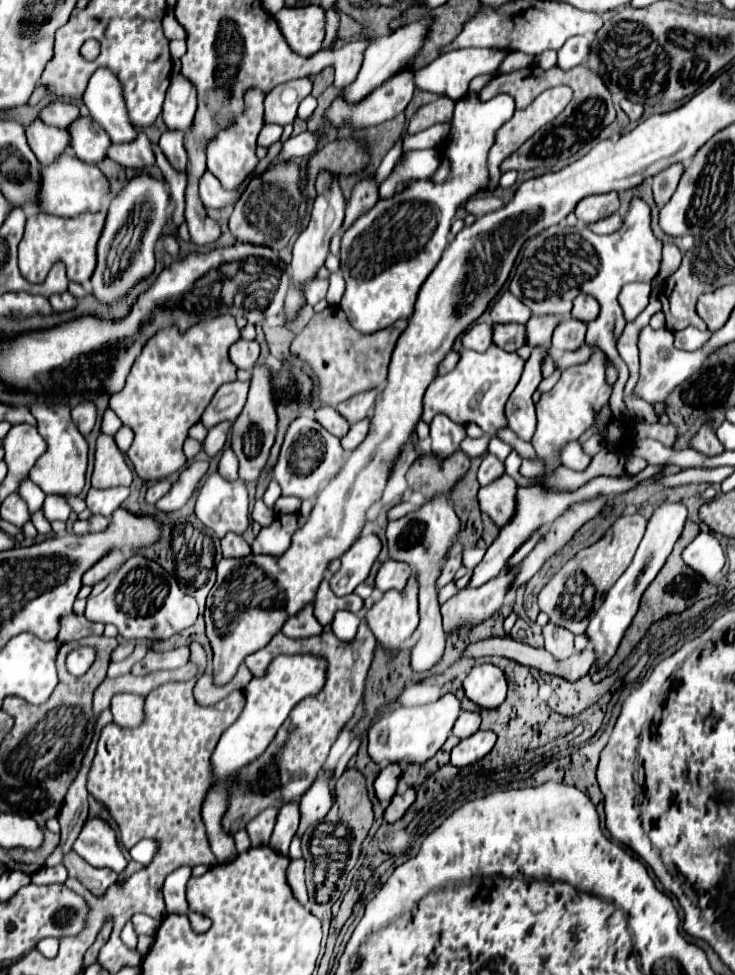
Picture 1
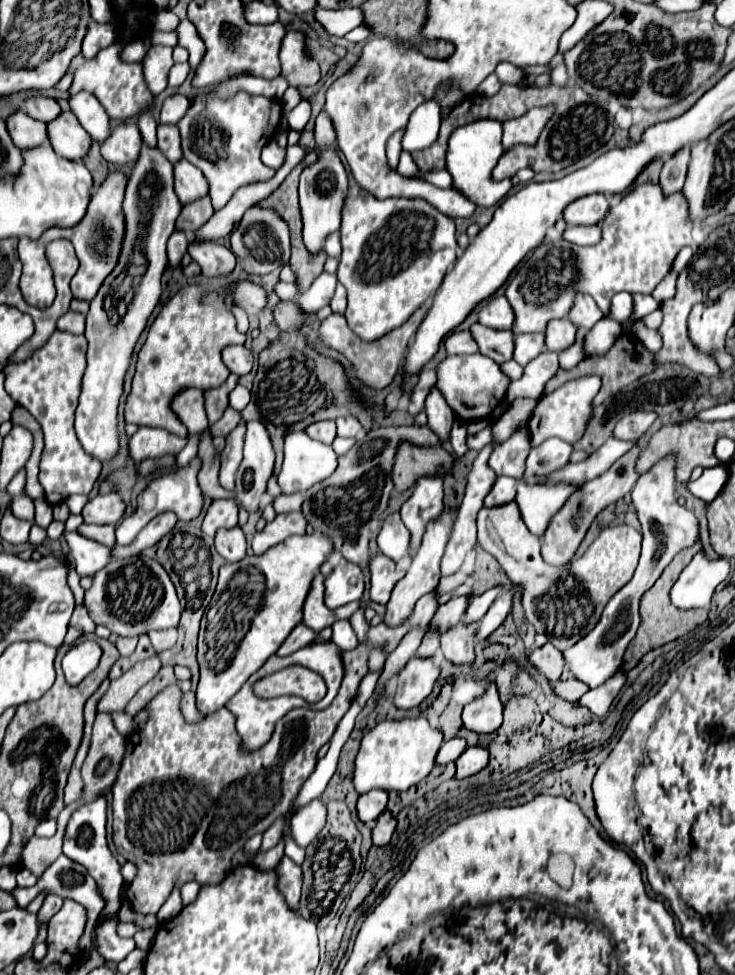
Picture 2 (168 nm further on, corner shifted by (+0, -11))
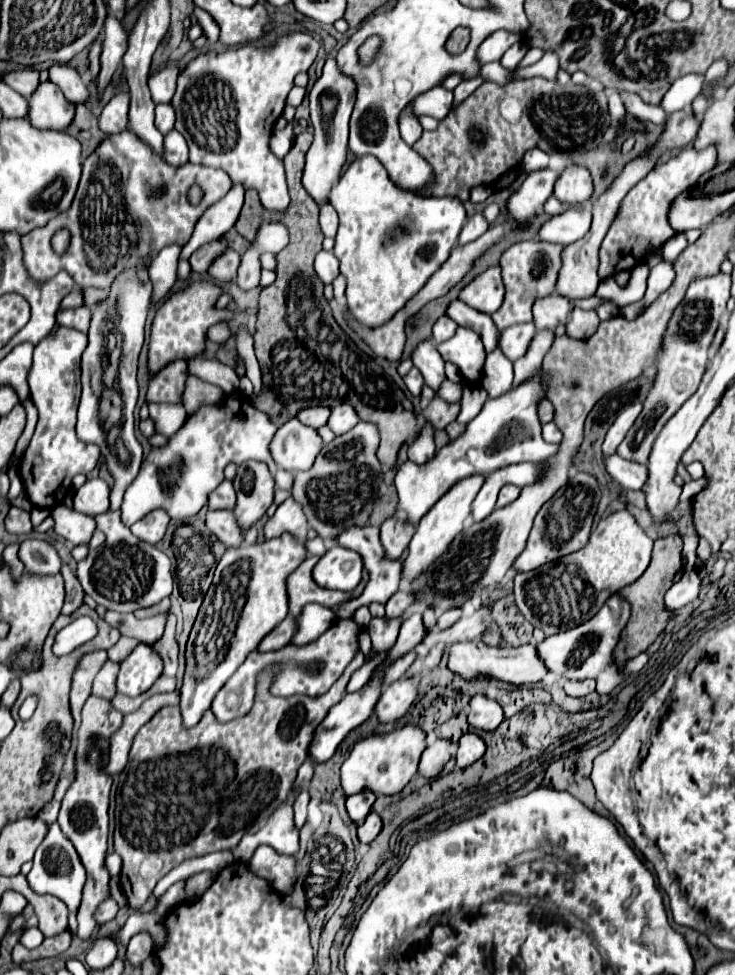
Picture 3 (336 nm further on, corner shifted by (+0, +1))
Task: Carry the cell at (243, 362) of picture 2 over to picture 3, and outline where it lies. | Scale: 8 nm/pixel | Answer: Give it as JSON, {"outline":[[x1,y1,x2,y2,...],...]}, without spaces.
{"outline":[[218,323,218,325,212,325,208,329,208,339,214,343,224,343,228,337,232,337,232,333,230,333,226,323]]}

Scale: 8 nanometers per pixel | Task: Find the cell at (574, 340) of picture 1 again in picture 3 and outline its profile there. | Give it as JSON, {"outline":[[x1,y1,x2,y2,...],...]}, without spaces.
{"outline":[[554,291,554,293,534,301,534,309,532,309,534,325,536,325,538,331,542,331,542,329,556,329,558,325,568,323,570,311,572,311,570,301]]}

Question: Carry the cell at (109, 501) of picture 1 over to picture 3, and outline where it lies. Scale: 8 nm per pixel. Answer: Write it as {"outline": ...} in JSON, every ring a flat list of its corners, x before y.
{"outline":[[88,479,74,495,74,509,84,515,100,515,108,511,110,487,102,479]]}

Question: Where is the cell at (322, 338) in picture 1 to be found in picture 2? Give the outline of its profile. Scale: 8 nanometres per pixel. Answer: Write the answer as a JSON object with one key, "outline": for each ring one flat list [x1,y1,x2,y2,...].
{"outline":[[430,305,420,307,402,327,390,331,388,335,384,335,382,339,372,341,372,343,366,343,366,341,358,339,358,337,350,331,344,315,332,313,328,319,324,319,324,321,320,323,320,327,318,327,318,341,320,341,324,347,330,347,330,349,342,353,342,355,350,361,356,379,362,381,364,387,368,387,368,389,372,389,372,391,378,391,378,389,388,387,388,385,392,383,394,375,398,373,398,367,400,367,400,363,402,363,402,359,404,359,404,353,406,353,406,347,408,347,410,339,414,337,418,325,422,323,428,307,430,307]]}

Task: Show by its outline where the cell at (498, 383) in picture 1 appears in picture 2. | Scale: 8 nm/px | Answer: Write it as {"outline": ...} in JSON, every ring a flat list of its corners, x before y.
{"outline":[[482,353,452,355,438,365,436,389,442,393,454,415,464,423,476,419,488,419,506,397,508,385,510,385,510,377,500,369,500,365,496,365,490,357]]}

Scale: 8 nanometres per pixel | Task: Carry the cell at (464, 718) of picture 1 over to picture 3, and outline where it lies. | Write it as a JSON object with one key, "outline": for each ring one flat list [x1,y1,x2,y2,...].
{"outline":[[436,739,434,743,430,743,424,749,424,753,420,757,418,773,426,779,434,779,436,775,440,775,440,771,448,763,448,759,450,759,450,741]]}

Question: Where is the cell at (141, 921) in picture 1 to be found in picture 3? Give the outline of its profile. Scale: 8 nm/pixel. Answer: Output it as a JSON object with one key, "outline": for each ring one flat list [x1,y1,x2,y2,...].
{"outline":[[106,899,106,901,102,901,102,903,98,905,98,909,94,911,94,919,96,919,100,925,102,925,102,923,108,923,108,921,112,921,112,919,116,917,116,911,118,911,116,901]]}

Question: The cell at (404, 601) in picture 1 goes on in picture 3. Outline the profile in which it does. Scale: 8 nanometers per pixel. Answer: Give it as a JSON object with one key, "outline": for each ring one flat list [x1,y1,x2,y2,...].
{"outline":[[472,475,472,477,464,477,462,481,454,483,450,487,450,491,422,517,422,521,418,523,418,529,410,541,410,555,404,563,404,577,408,577,410,581,414,581,422,571,430,570,430,565,435,563,440,557,447,552,450,541,464,529,464,523,470,515,470,505,478,493,478,489,484,483,484,475]]}

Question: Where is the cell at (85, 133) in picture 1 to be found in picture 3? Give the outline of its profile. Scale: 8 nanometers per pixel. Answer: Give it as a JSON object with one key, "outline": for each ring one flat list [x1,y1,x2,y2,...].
{"outline":[[42,81,38,85,38,91,32,93,28,105,30,105,28,121,34,127,56,131,64,131,72,123,76,111,74,103,66,101,64,93,50,81]]}

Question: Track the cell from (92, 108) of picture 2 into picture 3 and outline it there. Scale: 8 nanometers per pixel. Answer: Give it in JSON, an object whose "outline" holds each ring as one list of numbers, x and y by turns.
{"outline":[[54,63,48,69,48,73,50,73,50,81,62,89,62,93,66,95,68,101,84,103,88,99,88,89,86,89,82,77,78,75,78,71,74,67]]}

